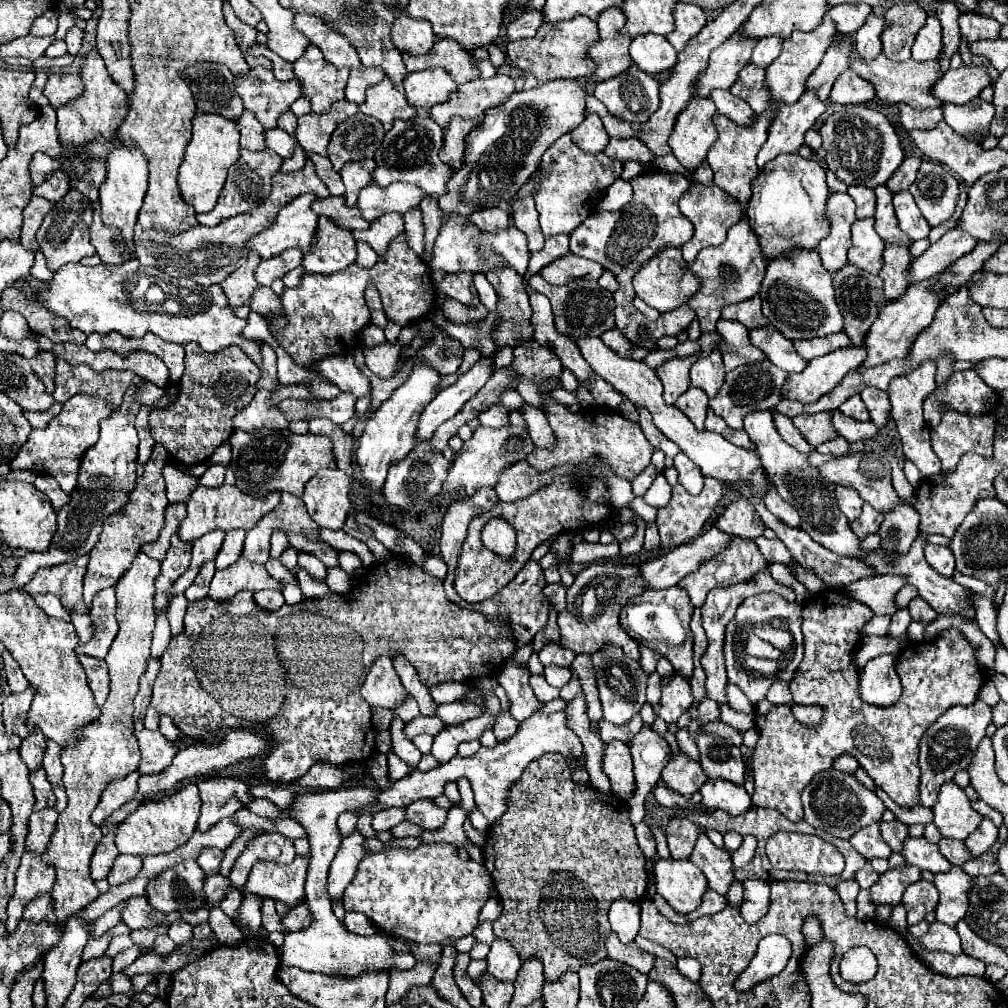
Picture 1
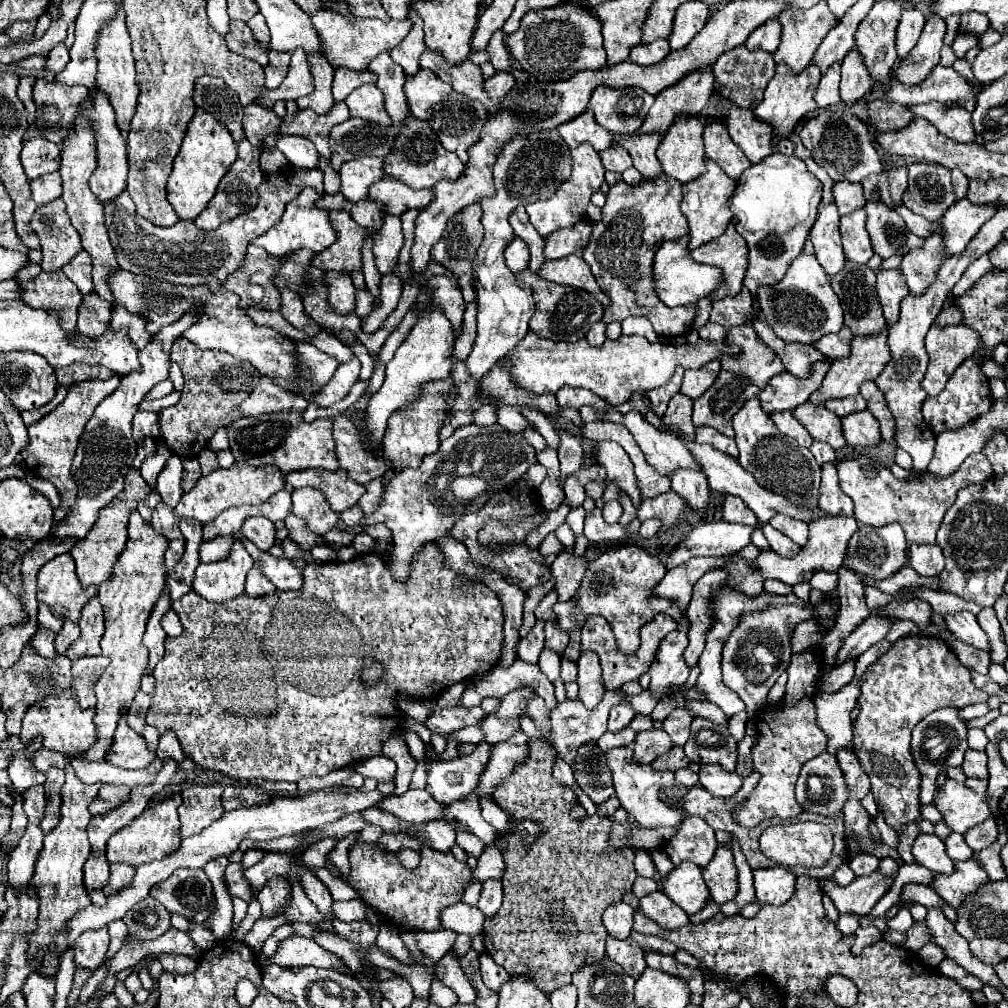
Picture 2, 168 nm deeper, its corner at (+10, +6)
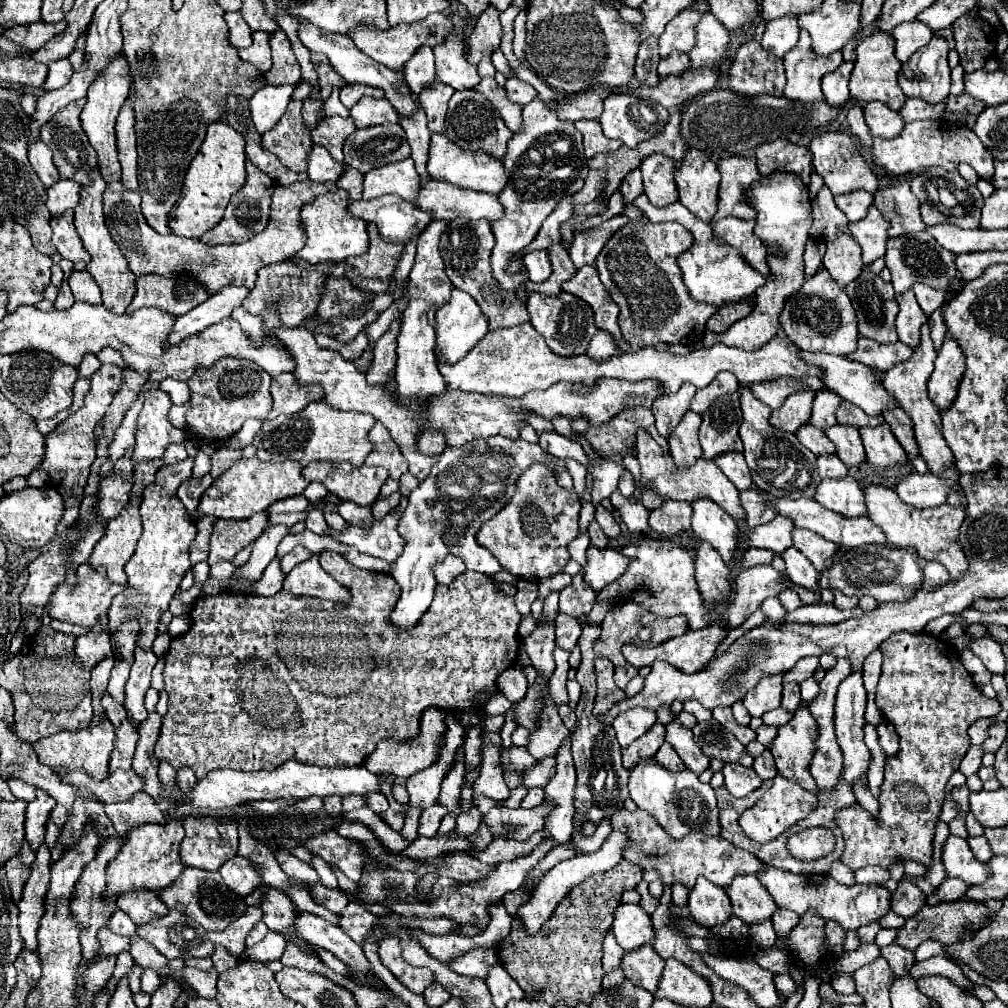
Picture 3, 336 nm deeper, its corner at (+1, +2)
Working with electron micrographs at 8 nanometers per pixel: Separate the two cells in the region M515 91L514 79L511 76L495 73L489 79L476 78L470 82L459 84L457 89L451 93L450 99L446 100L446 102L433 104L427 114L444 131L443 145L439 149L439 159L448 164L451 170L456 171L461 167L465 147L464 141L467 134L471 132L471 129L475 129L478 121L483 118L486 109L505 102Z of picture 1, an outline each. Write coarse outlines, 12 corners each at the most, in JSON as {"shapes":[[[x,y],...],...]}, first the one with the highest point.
{"shapes":[[[495,73],[459,84],[427,114],[444,131],[455,117],[481,121],[515,91]],[[462,117],[444,130],[439,159],[451,170],[462,166],[465,137],[478,121]]]}

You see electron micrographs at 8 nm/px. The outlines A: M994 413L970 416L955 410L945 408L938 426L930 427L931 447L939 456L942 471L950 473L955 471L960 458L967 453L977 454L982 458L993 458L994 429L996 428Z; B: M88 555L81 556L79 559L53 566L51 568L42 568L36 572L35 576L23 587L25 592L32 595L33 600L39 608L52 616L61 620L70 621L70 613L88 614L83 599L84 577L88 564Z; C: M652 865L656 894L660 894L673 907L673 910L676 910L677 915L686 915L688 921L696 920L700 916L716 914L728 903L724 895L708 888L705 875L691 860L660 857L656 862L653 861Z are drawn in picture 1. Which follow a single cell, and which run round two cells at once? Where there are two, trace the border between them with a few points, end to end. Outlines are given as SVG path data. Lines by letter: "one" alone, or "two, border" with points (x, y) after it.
A: one
B: two, border (31, 594), (34, 592), (53, 593), (70, 612)
C: two, border (708, 888), (702, 894), (700, 903), (693, 911), (686, 915)

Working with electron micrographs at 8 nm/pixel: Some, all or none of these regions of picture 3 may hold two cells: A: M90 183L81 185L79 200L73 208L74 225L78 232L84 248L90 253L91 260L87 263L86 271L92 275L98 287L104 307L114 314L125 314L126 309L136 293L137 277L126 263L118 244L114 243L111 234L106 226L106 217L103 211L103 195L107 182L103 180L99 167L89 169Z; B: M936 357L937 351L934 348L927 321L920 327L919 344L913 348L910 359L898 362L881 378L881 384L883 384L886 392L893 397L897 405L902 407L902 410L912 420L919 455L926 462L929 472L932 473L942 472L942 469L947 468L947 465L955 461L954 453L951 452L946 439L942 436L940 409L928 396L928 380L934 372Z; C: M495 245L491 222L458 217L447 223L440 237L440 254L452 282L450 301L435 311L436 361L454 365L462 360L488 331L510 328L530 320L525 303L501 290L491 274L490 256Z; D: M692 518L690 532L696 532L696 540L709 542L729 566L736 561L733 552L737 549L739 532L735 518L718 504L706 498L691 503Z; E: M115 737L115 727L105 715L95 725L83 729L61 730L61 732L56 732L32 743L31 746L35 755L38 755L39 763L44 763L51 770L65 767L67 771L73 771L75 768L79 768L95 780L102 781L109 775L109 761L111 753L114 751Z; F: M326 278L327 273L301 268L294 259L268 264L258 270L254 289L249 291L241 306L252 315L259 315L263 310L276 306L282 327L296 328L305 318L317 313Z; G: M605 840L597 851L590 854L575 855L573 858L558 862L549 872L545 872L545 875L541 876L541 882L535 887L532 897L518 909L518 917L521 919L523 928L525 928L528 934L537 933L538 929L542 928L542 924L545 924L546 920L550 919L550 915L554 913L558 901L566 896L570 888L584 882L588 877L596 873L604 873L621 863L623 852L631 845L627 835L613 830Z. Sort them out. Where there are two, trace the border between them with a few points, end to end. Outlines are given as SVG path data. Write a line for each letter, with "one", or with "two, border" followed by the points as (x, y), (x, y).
A: one
B: one
C: two, border (453, 287), (462, 289), (475, 301), (487, 322), (489, 330)
D: one
E: one
F: one
G: one

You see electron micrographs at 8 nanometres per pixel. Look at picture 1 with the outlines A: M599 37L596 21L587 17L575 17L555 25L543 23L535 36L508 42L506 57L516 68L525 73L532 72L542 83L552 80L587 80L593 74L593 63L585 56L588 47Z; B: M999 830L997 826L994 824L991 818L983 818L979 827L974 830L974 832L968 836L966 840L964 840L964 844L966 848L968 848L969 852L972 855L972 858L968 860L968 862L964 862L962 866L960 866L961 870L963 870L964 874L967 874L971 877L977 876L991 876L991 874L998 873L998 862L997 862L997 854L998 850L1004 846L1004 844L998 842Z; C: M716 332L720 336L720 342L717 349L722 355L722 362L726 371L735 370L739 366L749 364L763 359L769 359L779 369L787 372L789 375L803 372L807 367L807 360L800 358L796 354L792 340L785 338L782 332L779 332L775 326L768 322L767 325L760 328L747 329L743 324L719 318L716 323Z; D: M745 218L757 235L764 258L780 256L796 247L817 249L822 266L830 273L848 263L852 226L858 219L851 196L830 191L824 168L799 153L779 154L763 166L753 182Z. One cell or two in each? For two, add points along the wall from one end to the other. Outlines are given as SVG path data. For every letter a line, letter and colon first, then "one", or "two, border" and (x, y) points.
A: one
B: two, border (997, 840), (991, 849), (981, 855), (972, 857)
C: two, border (748, 329), (749, 340), (766, 358)
D: two, border (830, 191), (824, 209), (829, 232), (816, 248)

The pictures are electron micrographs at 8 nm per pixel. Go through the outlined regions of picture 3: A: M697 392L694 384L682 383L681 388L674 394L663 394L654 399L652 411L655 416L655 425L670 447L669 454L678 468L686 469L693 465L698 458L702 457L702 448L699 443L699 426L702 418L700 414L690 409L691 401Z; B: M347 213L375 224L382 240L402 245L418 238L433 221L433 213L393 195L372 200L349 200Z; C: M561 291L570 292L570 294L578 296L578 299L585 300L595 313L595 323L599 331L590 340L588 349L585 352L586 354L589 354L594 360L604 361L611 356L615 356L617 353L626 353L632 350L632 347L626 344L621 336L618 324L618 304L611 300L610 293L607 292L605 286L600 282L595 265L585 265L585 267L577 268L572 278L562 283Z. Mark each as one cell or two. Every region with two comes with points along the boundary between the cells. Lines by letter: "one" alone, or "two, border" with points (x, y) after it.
A: two, border (689, 410), (669, 432), (667, 438)
B: one
C: two, border (599, 331), (607, 330), (614, 337), (619, 352)

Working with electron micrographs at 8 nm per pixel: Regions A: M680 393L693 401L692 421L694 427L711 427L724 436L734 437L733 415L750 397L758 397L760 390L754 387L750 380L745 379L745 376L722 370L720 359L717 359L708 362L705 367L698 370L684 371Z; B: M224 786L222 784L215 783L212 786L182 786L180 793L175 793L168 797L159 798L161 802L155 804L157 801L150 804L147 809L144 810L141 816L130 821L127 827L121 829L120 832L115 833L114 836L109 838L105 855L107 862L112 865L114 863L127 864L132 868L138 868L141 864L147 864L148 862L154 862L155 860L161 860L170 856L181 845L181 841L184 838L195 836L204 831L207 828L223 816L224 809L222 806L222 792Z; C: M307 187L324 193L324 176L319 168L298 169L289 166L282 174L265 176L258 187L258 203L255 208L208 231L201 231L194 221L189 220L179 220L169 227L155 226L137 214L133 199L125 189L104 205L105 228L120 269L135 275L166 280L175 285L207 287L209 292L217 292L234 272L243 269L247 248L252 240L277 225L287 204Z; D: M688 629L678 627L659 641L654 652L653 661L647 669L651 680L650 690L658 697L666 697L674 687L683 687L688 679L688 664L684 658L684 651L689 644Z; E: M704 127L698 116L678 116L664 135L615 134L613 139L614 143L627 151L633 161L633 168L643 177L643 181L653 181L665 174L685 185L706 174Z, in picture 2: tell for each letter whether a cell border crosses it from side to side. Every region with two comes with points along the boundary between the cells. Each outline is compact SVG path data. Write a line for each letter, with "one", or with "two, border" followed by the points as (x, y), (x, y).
A: two, border (721, 369), (714, 382), (693, 401)
B: two, border (180, 792), (181, 803), (177, 808), (177, 814), (179, 821), (178, 832), (181, 839)
C: one
D: one
E: two, border (662, 135), (655, 154), (664, 173)

